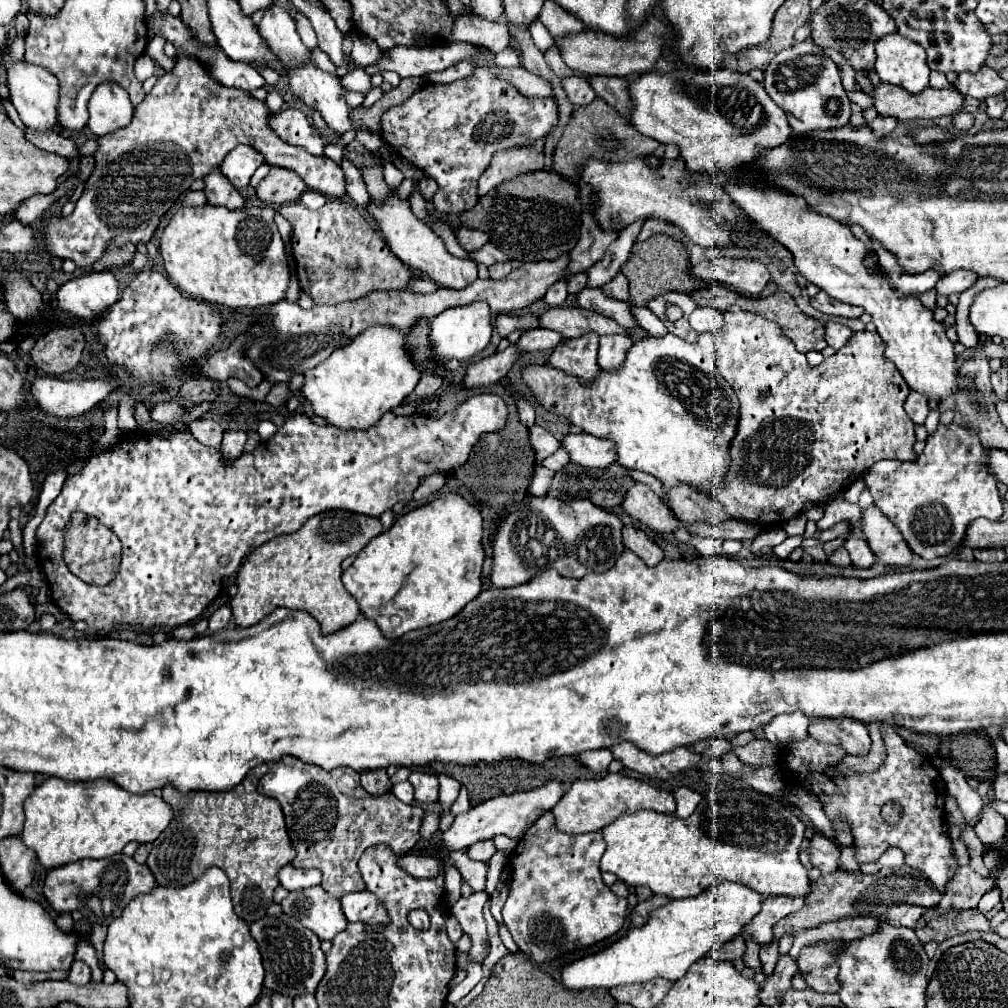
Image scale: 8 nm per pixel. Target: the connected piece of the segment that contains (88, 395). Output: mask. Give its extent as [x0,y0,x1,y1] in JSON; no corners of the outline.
[32,378,116,416]

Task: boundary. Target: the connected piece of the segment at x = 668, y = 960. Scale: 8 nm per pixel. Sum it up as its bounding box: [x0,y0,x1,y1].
[560,882,762,990]

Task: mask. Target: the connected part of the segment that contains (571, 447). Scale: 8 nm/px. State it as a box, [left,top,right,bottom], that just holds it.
[562,434,616,468]

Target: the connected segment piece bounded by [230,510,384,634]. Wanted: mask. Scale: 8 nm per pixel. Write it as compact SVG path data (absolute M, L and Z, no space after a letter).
M326 510L292 532L282 534L266 544L254 548L238 570L238 594L232 598L232 616L240 628L260 622L278 606L310 612L322 626L322 632L336 632L358 620L358 602L346 592L340 574L342 560L358 554L370 538L382 534L384 528L378 518L362 516L350 510Z

